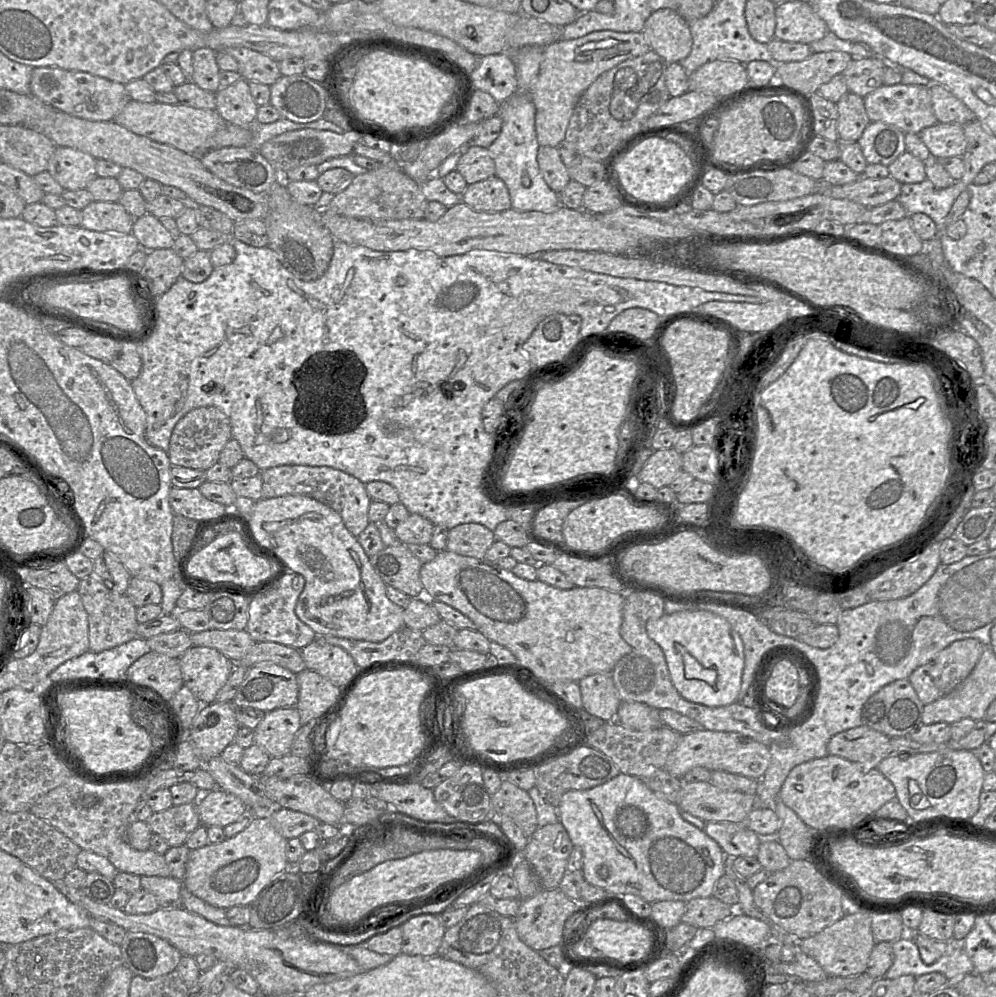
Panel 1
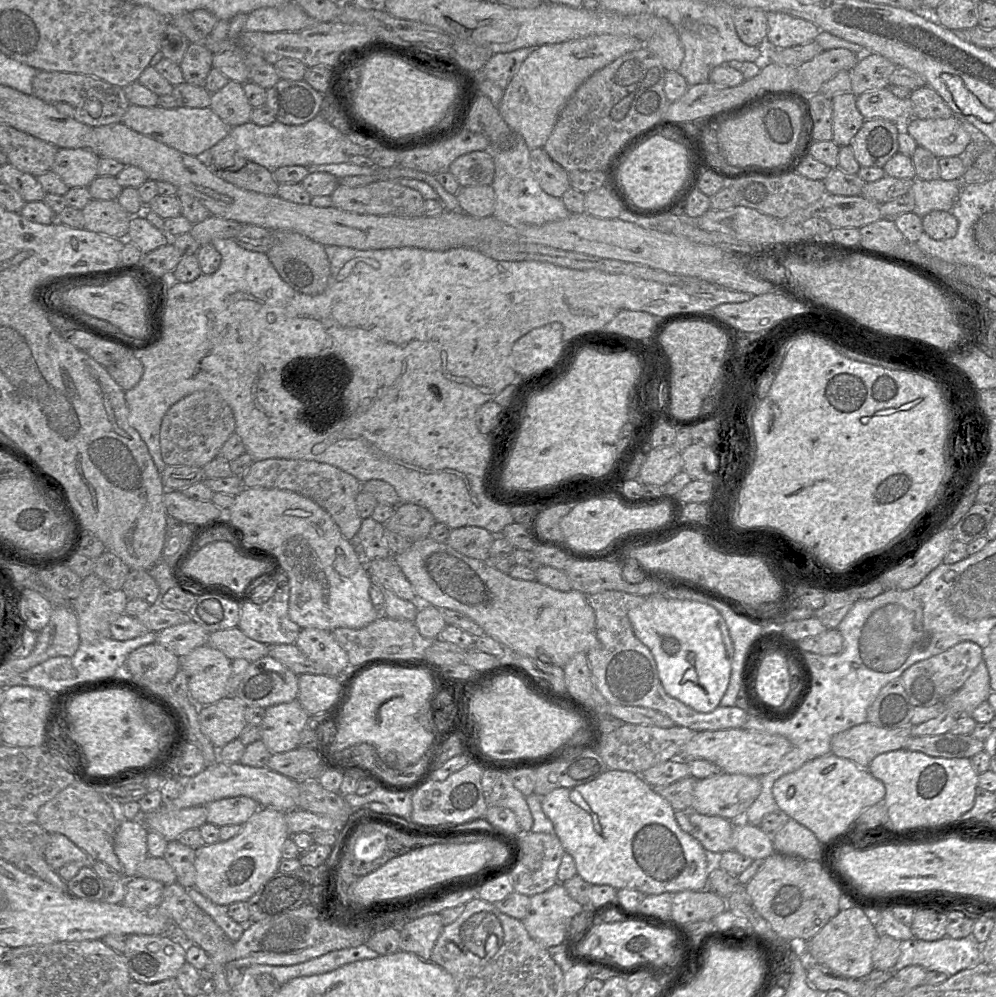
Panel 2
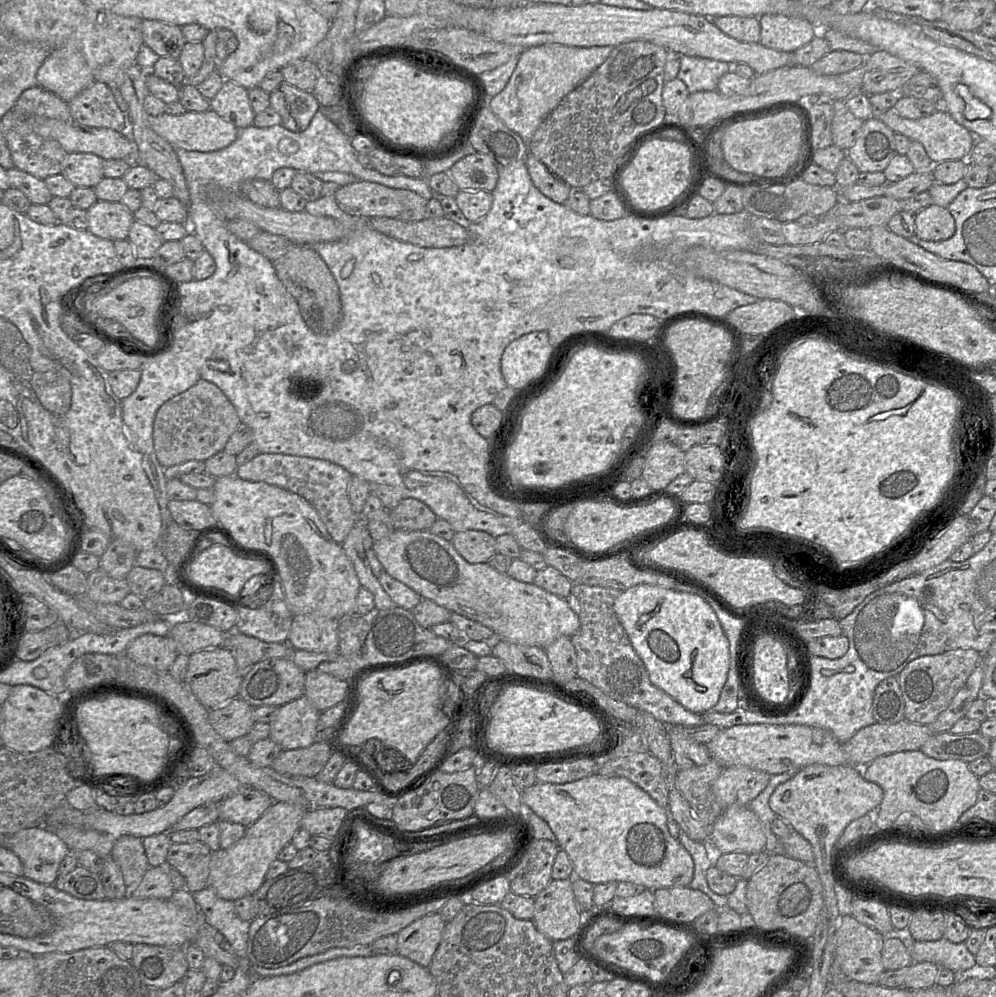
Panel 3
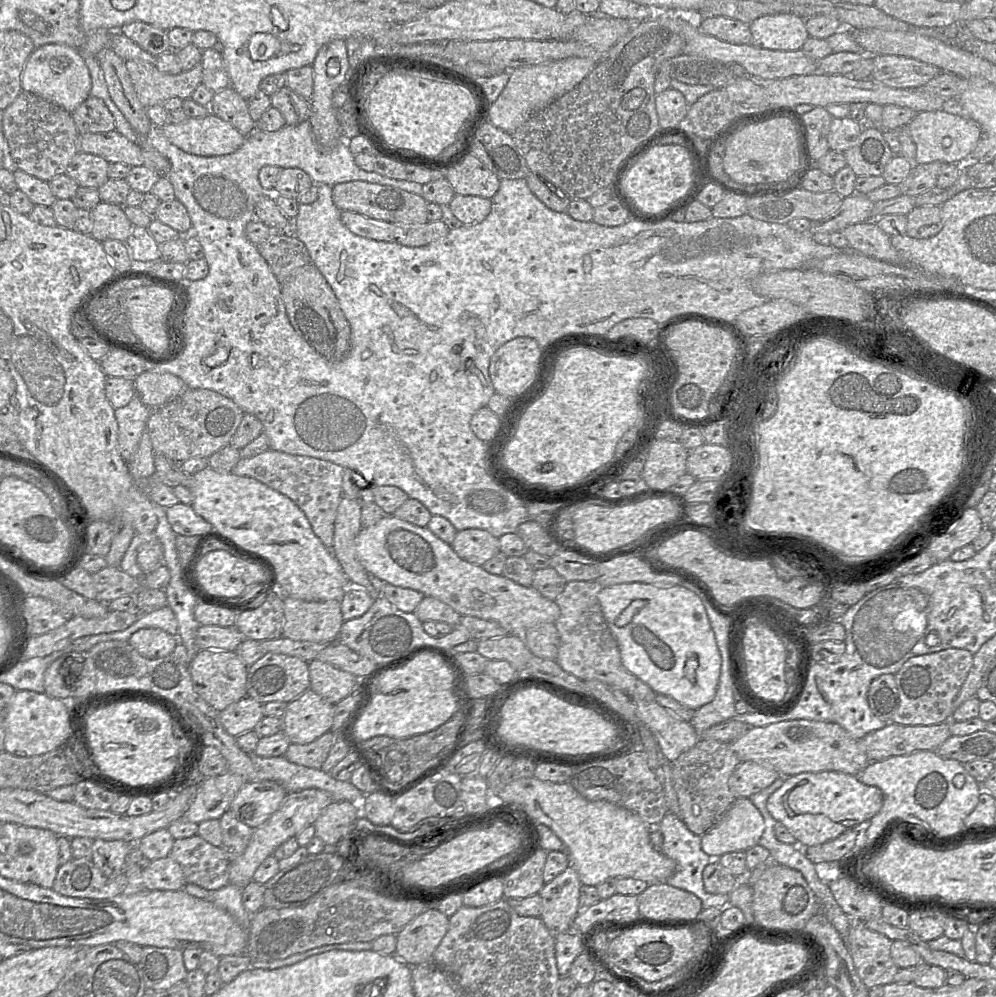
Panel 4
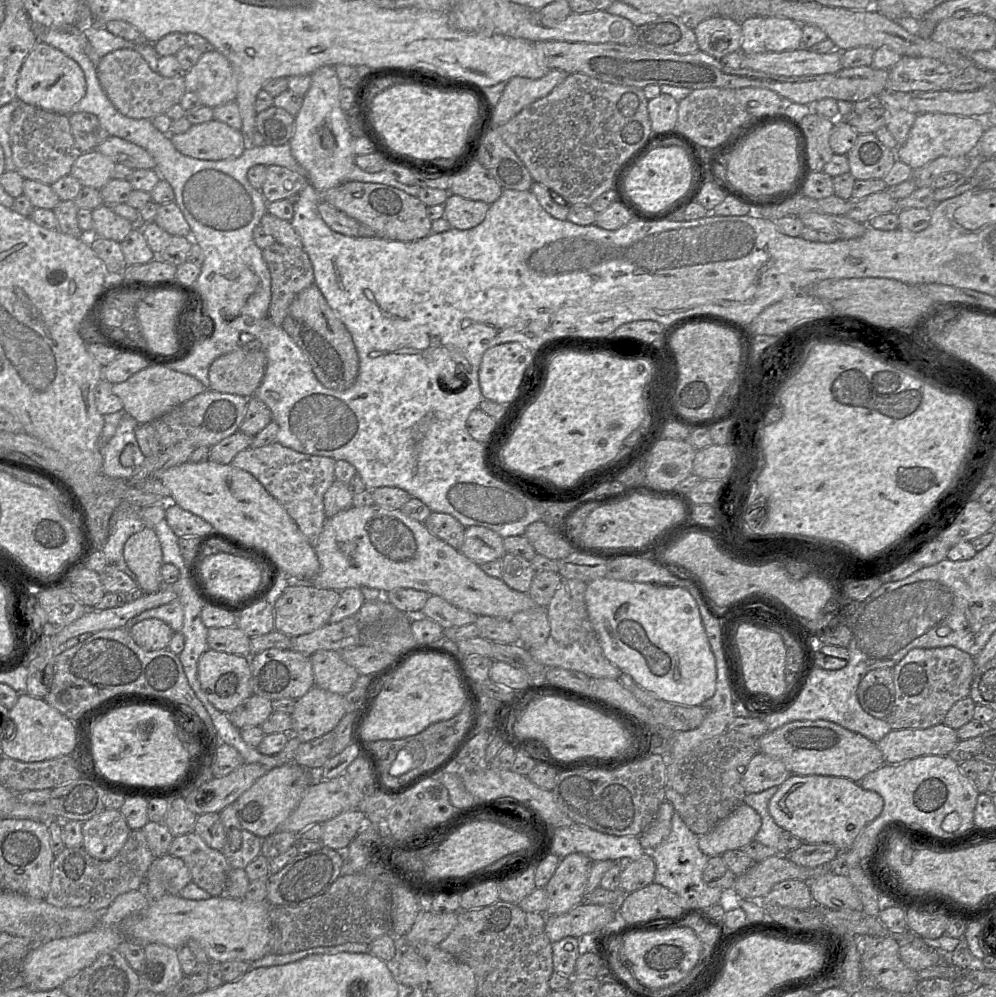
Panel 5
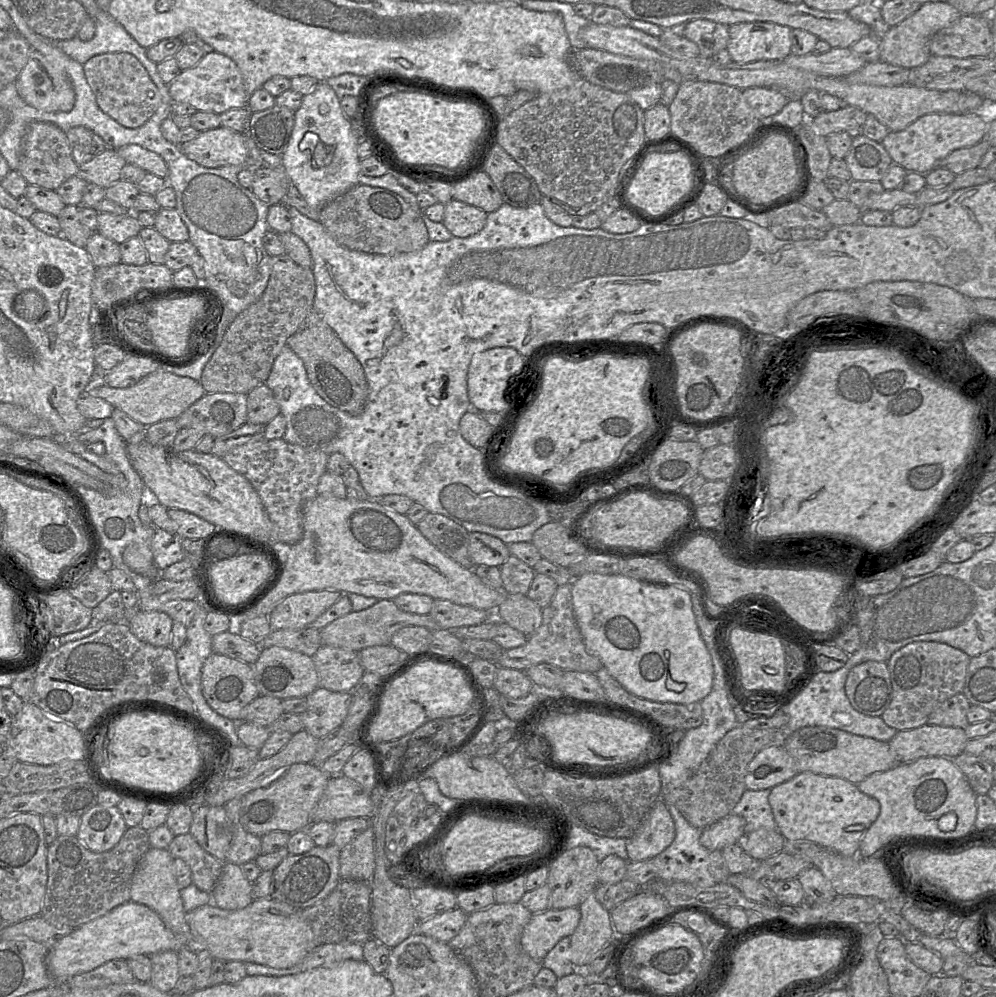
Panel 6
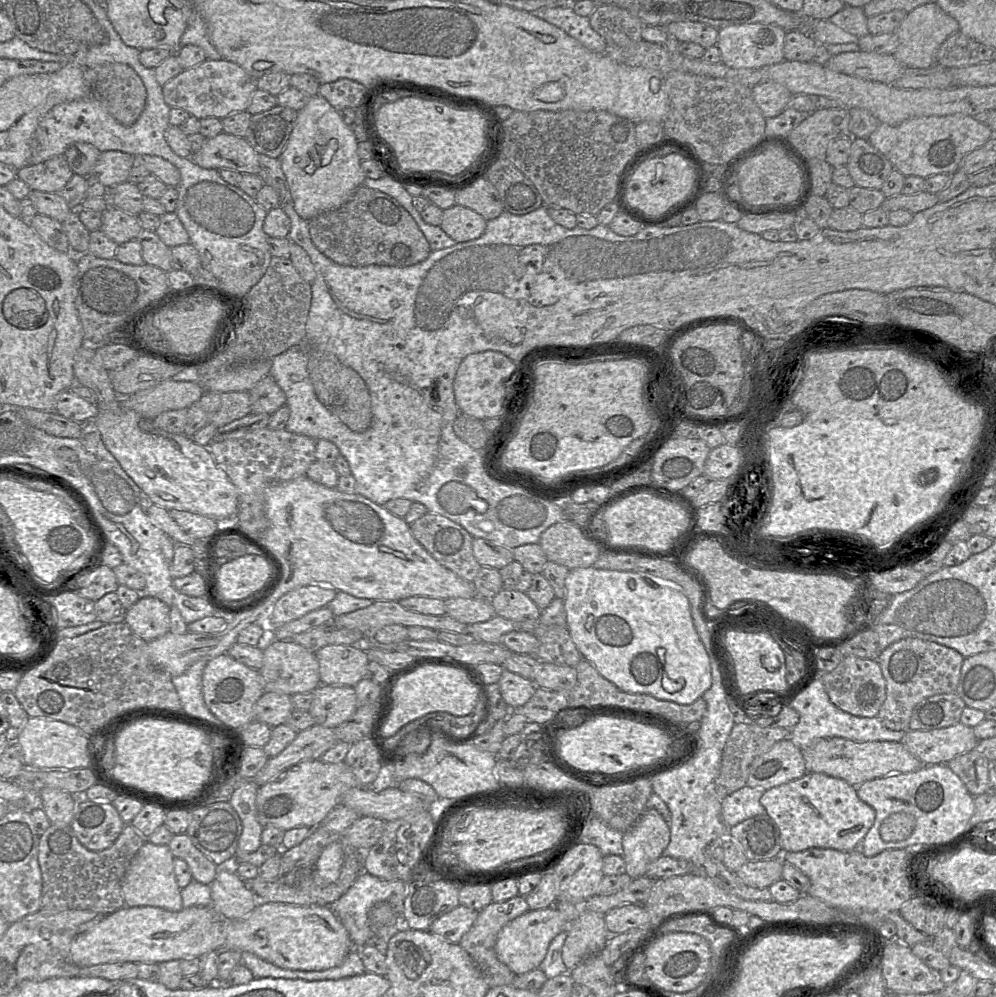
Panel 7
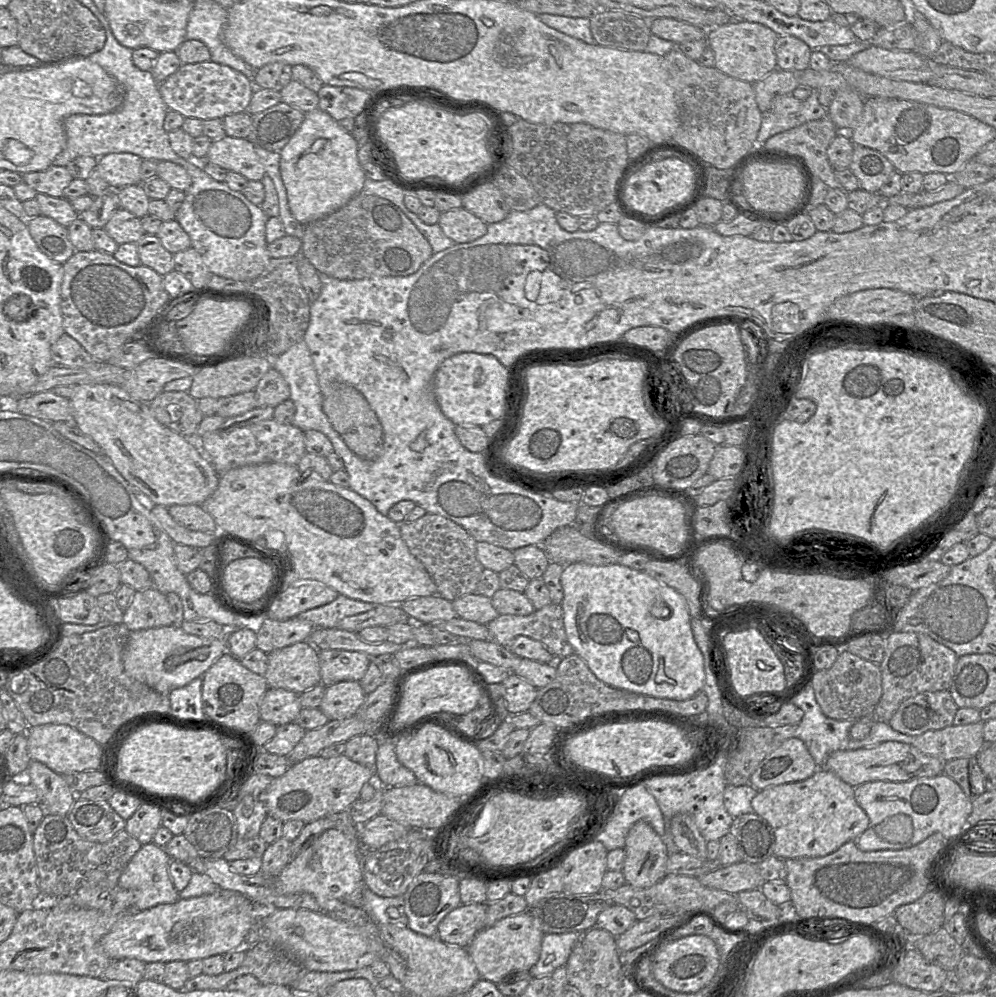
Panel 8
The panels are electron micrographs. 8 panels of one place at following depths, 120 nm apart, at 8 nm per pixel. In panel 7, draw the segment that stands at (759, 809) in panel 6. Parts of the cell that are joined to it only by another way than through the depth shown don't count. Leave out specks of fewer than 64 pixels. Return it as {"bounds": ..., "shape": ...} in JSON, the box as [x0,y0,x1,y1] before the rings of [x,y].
{"bounds":[722,787,766,828],"shape":[[[748,787],[731,793],[722,800],[722,819],[730,828],[754,816],[766,814],[760,803],[760,798],[766,789],[762,787]]]}

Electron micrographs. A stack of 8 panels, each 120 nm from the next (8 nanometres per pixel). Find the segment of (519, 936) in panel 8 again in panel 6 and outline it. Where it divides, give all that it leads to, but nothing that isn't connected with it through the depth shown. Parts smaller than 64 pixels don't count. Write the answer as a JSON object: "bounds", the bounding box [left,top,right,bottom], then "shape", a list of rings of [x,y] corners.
{"bounds":[521,907,581,961],"shape":[[[578,907],[547,909],[533,914],[524,927],[521,947],[536,961],[543,961],[548,952],[564,937],[575,931],[581,913]]]}

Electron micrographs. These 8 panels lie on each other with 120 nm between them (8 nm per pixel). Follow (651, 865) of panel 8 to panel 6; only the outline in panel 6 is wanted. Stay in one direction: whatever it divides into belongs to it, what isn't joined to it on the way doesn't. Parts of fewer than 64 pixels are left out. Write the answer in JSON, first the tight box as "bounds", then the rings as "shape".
{"bounds":[627,799,675,861],"shape":[[[658,799],[631,838],[627,839],[629,861],[653,859],[675,839],[675,825],[668,806]]]}

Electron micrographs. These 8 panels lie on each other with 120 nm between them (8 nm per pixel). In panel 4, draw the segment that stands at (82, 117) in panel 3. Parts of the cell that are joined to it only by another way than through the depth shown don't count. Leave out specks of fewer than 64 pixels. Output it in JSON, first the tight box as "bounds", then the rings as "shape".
{"bounds":[71,95,115,134],"shape":[[[89,95],[71,113],[79,134],[115,130],[115,120],[103,100]]]}

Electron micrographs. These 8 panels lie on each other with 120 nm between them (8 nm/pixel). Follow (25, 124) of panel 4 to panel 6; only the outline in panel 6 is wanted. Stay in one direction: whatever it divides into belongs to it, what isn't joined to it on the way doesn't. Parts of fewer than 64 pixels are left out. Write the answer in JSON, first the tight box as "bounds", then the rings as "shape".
{"bounds":[19,122,78,190],"shape":[[[33,122],[22,139],[19,173],[28,184],[56,190],[63,182],[77,175],[78,165],[73,159],[67,135],[52,123]]]}

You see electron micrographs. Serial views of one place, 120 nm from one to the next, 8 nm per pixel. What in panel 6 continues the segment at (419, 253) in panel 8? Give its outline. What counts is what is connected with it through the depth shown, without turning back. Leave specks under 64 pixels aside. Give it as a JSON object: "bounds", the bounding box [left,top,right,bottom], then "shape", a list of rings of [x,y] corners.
{"bounds":[318,185,430,253],"shape":[[[356,185],[319,210],[318,221],[337,244],[364,253],[410,253],[423,249],[430,241],[421,212],[400,195],[381,187]]]}

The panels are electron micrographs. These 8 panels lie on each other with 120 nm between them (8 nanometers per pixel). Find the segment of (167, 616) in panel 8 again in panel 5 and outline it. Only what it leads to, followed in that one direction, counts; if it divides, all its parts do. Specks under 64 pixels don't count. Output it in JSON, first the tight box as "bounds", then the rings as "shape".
{"bounds":[129,618,174,651],"shape":[[[158,618],[141,620],[129,632],[137,645],[152,651],[167,648],[174,633],[167,623]]]}

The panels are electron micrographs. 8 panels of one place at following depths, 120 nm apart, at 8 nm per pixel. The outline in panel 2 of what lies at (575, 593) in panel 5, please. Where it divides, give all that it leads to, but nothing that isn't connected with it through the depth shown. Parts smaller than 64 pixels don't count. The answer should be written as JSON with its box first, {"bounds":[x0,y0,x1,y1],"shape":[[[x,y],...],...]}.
{"bounds":[587,591,749,732],"shape":[[[603,591],[587,595],[594,610],[598,647],[587,653],[593,683],[606,701],[606,705],[639,706],[659,711],[669,716],[676,726],[696,732],[742,728],[749,712],[737,707],[718,706],[709,713],[698,712],[671,697],[658,677],[655,659],[647,646],[635,635],[628,617],[629,610],[642,605],[646,597],[622,591]]]}

